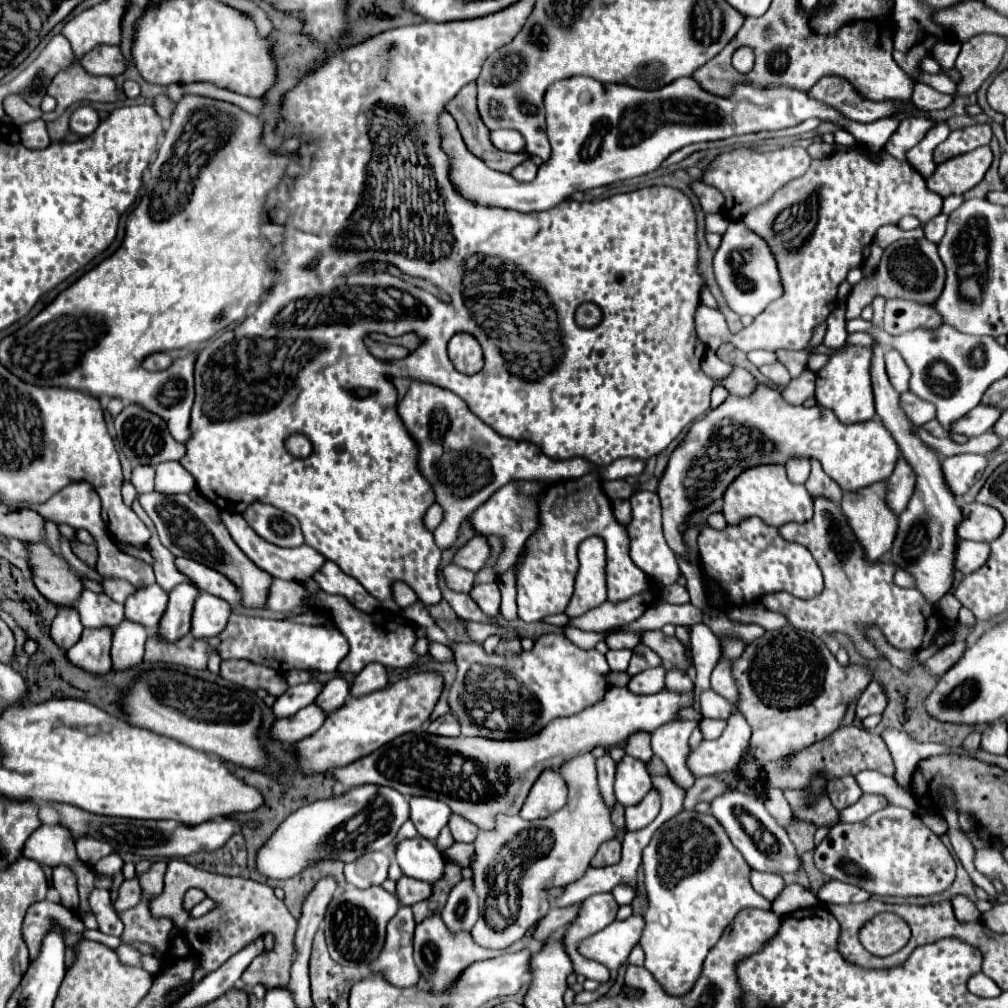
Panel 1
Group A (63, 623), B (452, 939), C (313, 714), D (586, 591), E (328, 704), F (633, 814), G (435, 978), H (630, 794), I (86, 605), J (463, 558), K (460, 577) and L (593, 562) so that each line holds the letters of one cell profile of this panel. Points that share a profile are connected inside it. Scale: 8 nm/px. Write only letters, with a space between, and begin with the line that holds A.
A
B G
C
D L
E
F
H
I
J
K

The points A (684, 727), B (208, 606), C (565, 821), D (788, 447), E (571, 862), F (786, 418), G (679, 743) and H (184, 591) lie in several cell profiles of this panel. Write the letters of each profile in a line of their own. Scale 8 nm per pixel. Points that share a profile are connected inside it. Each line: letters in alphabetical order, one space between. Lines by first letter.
A G
B
C E
D F
H

